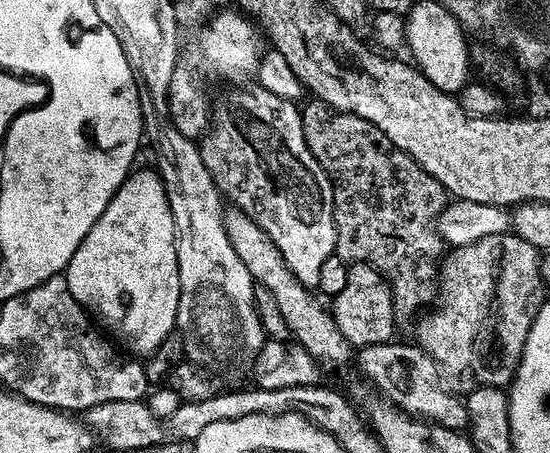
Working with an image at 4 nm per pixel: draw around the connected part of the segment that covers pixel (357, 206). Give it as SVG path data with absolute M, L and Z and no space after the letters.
M311 101L301 111L305 141L317 157L321 169L331 182L333 201L335 202L335 254L347 260L348 264L367 263L376 267L391 286L391 300L396 308L423 307L426 303L434 304L439 293L439 269L445 254L443 238L439 236L435 220L449 202L449 196L435 178L413 157L409 157L377 125L365 121L356 115L346 115L335 111L325 103Z

